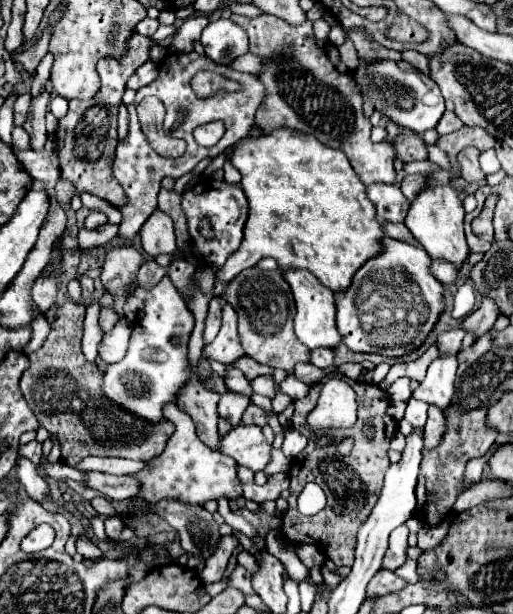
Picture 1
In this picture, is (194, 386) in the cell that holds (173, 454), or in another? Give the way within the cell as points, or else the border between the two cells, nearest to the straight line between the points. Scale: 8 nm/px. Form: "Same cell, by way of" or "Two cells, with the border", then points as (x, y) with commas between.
Two cells, with the border (176, 404), (194, 420), (195, 430), (200, 441), (214, 451), (220, 450)

